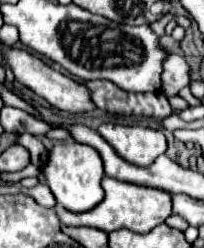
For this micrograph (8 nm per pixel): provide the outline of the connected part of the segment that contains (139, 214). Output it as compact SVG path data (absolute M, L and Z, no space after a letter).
M104 178L102 188L106 192L104 200L94 208L88 210L86 214L70 214L68 210L62 210L56 206L56 214L62 224L66 226L92 226L104 232L112 232L118 228L128 228L132 232L148 232L156 228L158 224L164 224L164 220L172 214L172 196L170 192L158 190L158 188L148 188L148 186L138 186L130 182L118 182L114 178Z

